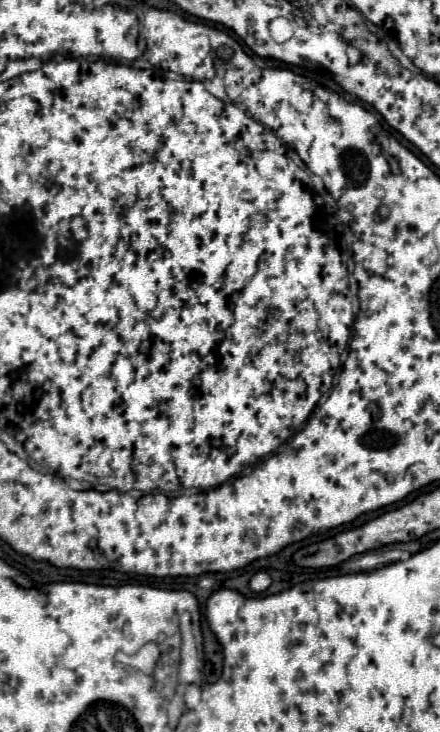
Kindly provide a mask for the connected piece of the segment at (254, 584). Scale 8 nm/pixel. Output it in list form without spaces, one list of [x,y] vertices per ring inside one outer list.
[[[257,572],[253,578],[251,578],[251,590],[253,592],[265,592],[271,584],[271,576],[267,572]]]

